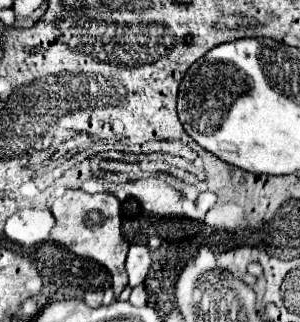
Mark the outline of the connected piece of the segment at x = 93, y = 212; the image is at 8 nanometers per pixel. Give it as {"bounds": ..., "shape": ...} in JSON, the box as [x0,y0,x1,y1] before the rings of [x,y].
{"bounds":[49,190,129,298],"shape":[[[67,190],[53,202],[51,212],[57,222],[51,230],[49,242],[65,246],[81,258],[91,258],[99,262],[111,274],[111,288],[115,288],[117,298],[127,284],[125,256],[129,250],[129,242],[121,232],[119,200],[113,194],[87,194],[83,190]]]}

